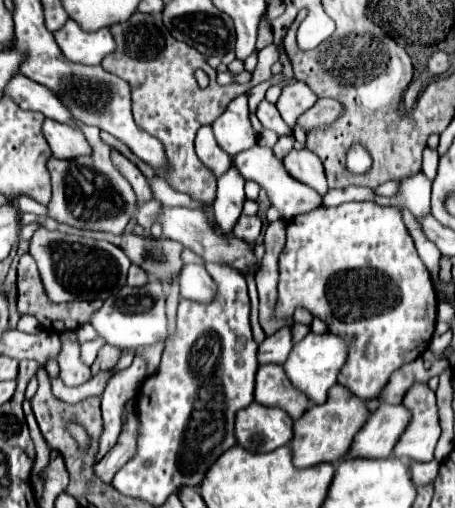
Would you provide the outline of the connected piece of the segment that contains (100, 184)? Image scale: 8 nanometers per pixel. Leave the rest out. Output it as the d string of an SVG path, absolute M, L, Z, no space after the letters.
M100 143L94 147L94 155L76 159L56 159L50 157L48 171L52 175L52 199L46 205L48 217L90 231L106 231L120 235L124 233L128 221L136 215L136 195L130 183L108 163L108 145Z

